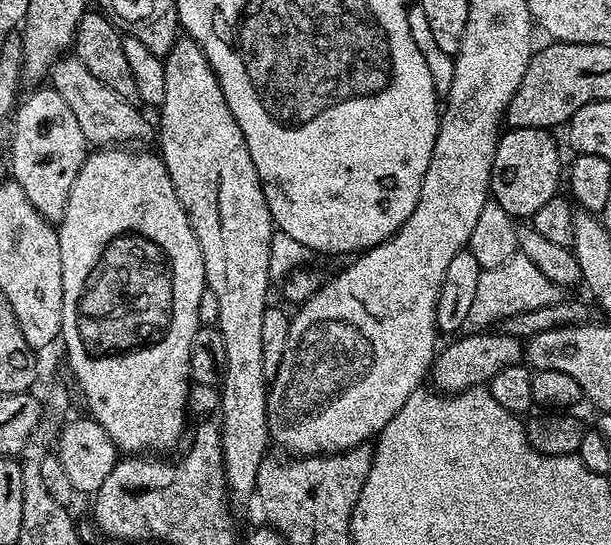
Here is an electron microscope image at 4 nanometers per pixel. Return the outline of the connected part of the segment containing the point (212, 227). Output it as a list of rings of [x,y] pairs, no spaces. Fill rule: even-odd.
[[[181,37],[173,45],[171,52],[163,59],[163,68],[165,69],[165,101],[157,111],[157,115],[159,115],[159,127],[157,123],[159,147],[157,146],[157,151],[162,158],[165,169],[169,173],[169,177],[173,181],[173,189],[177,193],[177,197],[181,201],[185,213],[189,217],[193,233],[201,245],[201,257],[203,258],[205,277],[207,278],[206,290],[211,291],[213,297],[217,297],[217,317],[219,318],[217,326],[221,333],[221,341],[225,341],[225,373],[223,374],[223,382],[218,388],[219,408],[217,411],[219,415],[223,414],[223,419],[221,418],[221,430],[223,432],[221,449],[223,450],[223,468],[225,469],[225,477],[227,478],[227,490],[232,496],[249,495],[251,497],[255,495],[257,469],[261,469],[261,461],[266,459],[269,454],[269,436],[267,434],[267,388],[269,380],[265,377],[263,366],[261,365],[261,361],[265,357],[265,353],[261,353],[261,320],[264,319],[265,309],[269,306],[267,286],[273,283],[269,267],[270,239],[273,234],[271,214],[269,213],[269,205],[265,201],[263,183],[257,177],[257,169],[253,165],[253,157],[249,157],[249,145],[245,145],[245,133],[241,133],[241,125],[237,125],[233,113],[229,113],[229,105],[225,101],[225,93],[221,93],[221,85],[209,65],[205,53],[192,39]]]

